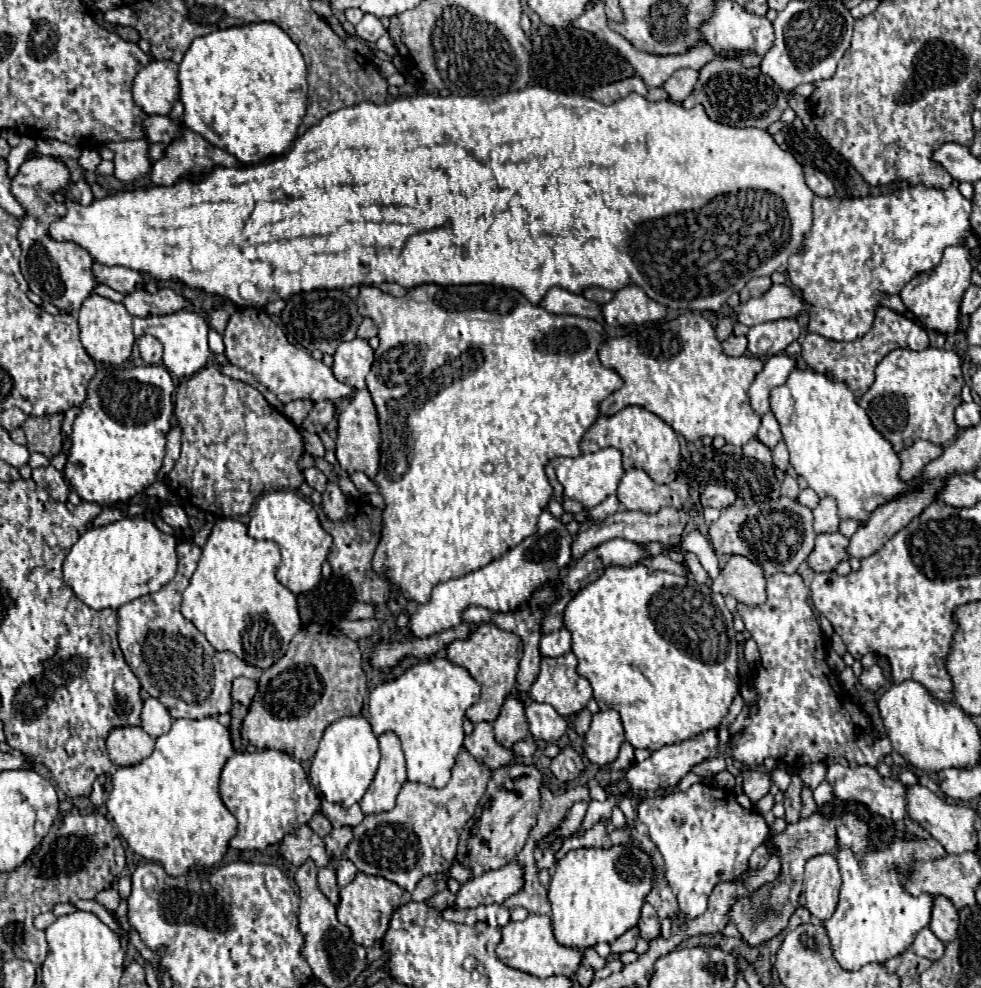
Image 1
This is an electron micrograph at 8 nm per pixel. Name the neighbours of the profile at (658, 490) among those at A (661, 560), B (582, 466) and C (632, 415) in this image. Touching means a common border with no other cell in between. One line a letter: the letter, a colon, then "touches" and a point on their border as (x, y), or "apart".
A: apart
B: touches (619, 482)
C: touches (651, 478)

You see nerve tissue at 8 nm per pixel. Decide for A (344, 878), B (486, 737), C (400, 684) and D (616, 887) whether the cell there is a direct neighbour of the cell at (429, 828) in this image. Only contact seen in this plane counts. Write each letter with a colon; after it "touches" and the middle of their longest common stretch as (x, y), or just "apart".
A: touches (350, 861)
B: touches (476, 759)
C: touches (446, 783)
D: apart

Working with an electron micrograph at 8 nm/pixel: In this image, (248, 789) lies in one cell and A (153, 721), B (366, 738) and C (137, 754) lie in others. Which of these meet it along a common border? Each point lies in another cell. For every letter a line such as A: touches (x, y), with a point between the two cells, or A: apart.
A: apart
B: touches (312, 784)
C: apart

